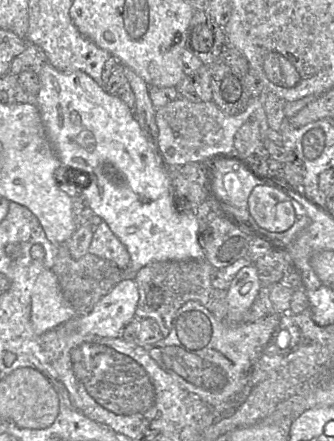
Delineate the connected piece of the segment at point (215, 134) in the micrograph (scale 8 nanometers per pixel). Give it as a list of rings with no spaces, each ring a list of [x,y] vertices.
[[[264,94],[250,99],[246,110],[235,116],[224,113],[213,101],[191,102],[183,97],[158,108],[156,110],[158,136],[155,144],[165,165],[167,167],[182,166],[199,162],[215,153],[233,153],[236,132],[252,117],[257,108],[263,107],[263,104]]]

